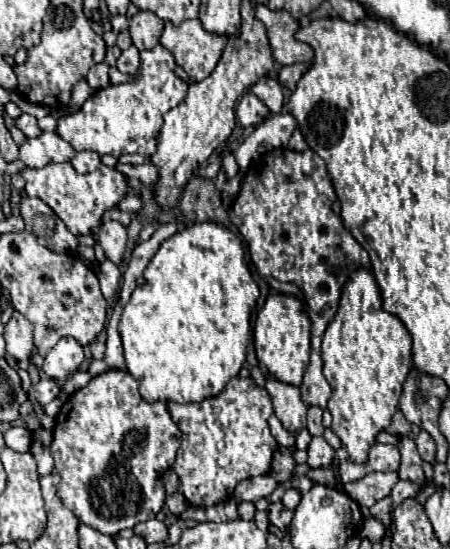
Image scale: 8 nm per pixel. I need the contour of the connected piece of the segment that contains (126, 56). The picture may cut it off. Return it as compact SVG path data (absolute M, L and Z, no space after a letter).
M130 46L128 50L124 50L120 54L120 58L116 60L116 66L118 66L118 70L122 74L130 74L130 76L136 74L136 70L140 66L140 52L138 52L138 48L136 46Z

